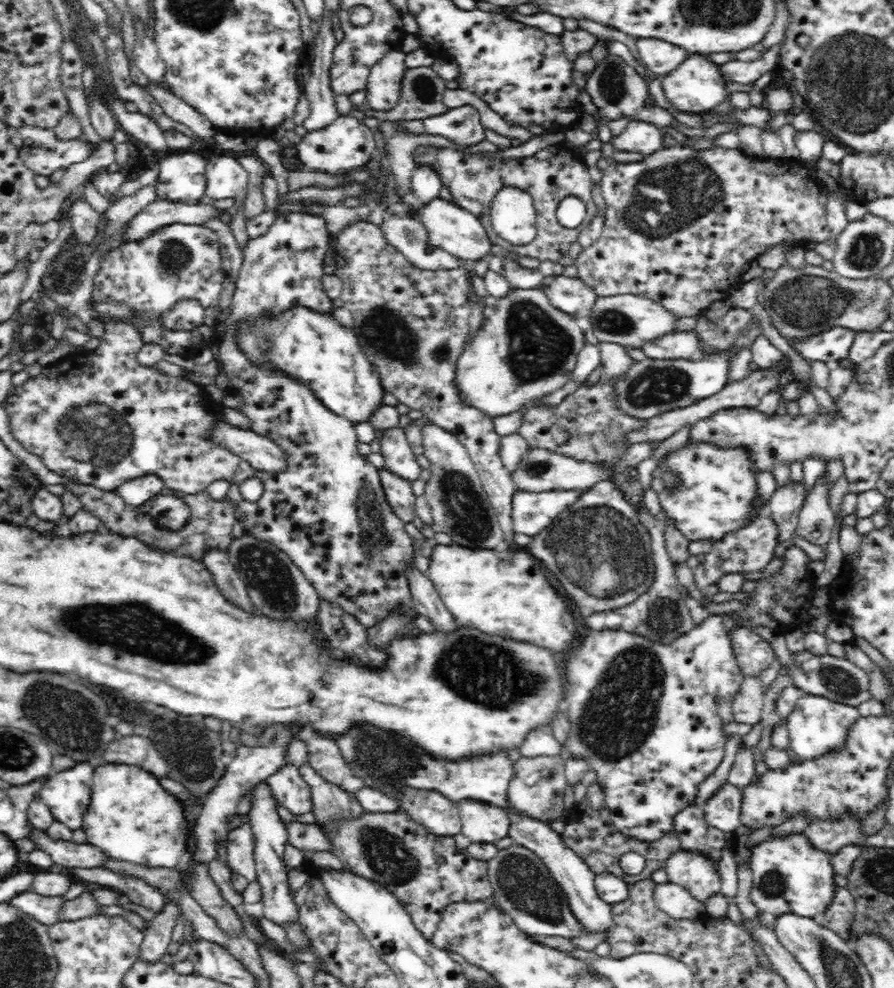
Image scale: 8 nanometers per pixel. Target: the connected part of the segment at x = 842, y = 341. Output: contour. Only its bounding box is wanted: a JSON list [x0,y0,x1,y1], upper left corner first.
[784,326,854,364]

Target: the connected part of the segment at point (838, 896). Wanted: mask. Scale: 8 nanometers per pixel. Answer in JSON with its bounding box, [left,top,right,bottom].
[814,884,855,937]

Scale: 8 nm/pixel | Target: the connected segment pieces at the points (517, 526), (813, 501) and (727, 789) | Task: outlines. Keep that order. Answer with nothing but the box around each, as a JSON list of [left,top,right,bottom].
[[510,484,576,537],[796,483,837,545],[702,782,742,832]]

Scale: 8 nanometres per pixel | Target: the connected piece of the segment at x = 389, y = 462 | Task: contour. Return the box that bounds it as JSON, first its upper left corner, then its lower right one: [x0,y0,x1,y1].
[379,426,421,481]

